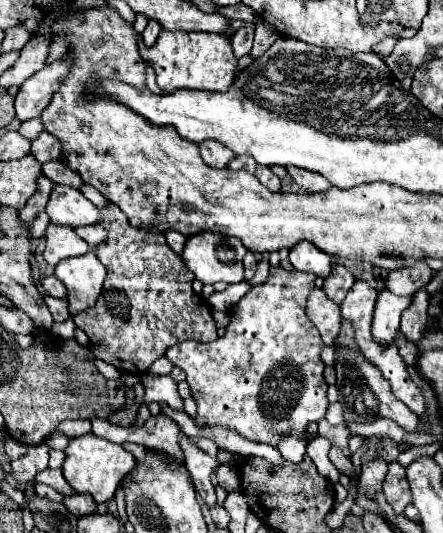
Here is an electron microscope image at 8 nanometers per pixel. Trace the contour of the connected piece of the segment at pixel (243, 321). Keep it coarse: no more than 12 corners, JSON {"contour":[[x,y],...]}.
{"contour":[[269,270],[225,336],[167,350],[199,426],[277,446],[329,406],[315,274]]}

